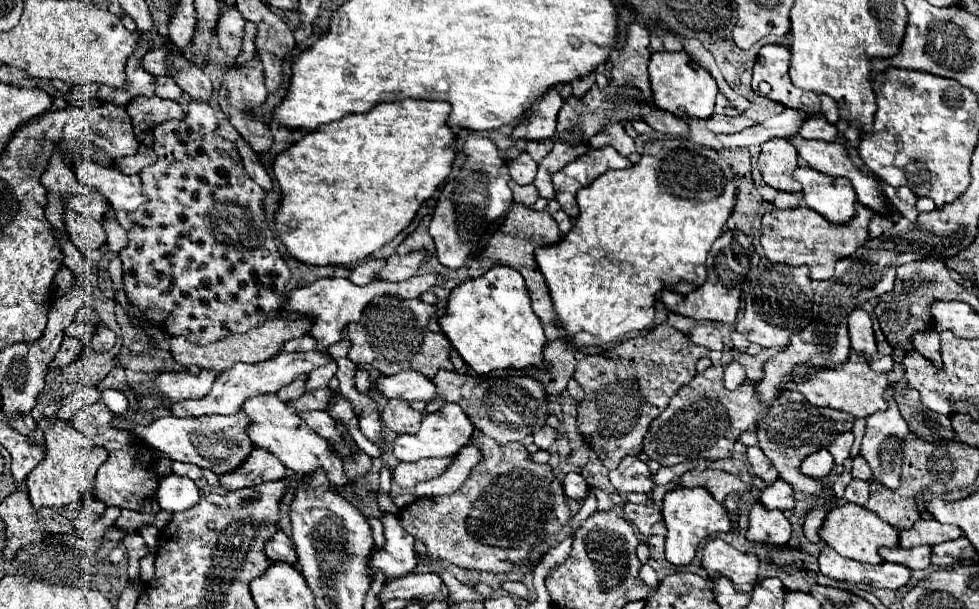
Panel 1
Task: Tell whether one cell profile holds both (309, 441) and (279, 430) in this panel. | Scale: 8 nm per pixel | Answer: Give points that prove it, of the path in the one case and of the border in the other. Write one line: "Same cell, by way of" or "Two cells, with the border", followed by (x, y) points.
Same cell, by way of (294, 437)

